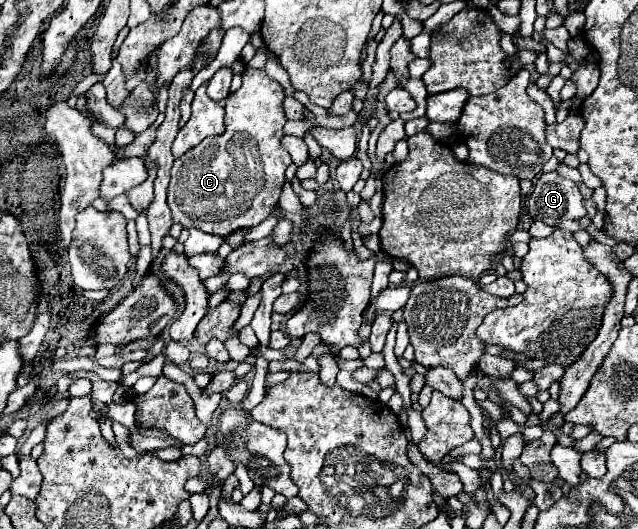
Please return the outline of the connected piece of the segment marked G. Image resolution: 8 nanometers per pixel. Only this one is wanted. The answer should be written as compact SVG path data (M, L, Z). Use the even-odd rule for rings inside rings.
M556 171L542 173L526 197L526 211L534 221L556 225L564 219L582 219L586 209L578 185L560 177Z

